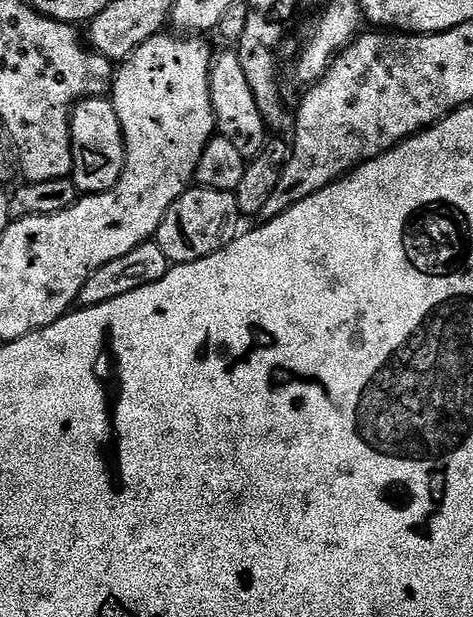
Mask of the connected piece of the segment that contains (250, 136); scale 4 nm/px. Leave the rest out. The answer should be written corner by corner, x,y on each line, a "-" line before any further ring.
227,50
211,61
211,101
215,110
215,122
218,135
229,141
244,160
250,162
262,154
269,143
269,129
257,110
257,98
253,98
253,89
245,78
245,69
241,66
238,51

